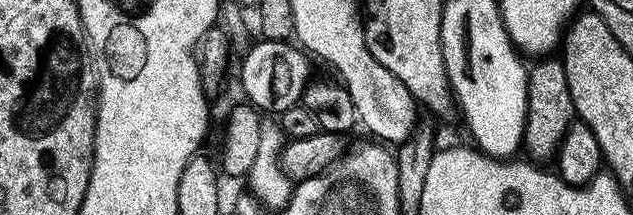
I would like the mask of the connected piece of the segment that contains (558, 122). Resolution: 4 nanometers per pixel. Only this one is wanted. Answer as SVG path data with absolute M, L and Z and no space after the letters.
M542 56L535 66L529 67L526 75L528 108L526 109L526 131L522 137L524 150L534 158L553 159L562 146L570 125L576 121L572 92L568 92L568 72L561 57Z

